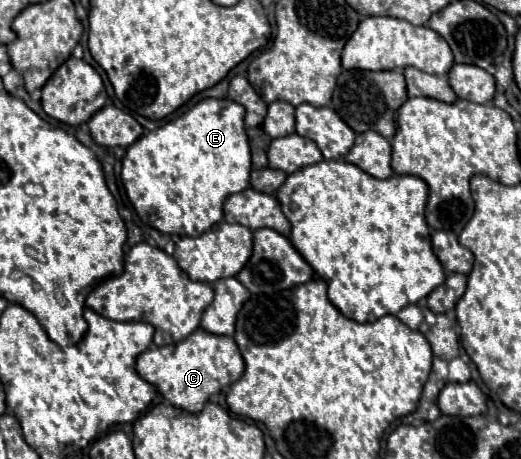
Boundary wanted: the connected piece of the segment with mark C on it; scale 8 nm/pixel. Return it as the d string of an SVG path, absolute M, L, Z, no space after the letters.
M198 328L178 344L148 348L142 352L138 356L136 370L146 382L154 384L172 406L186 412L200 412L212 394L232 386L242 376L244 360L234 338L216 336Z

